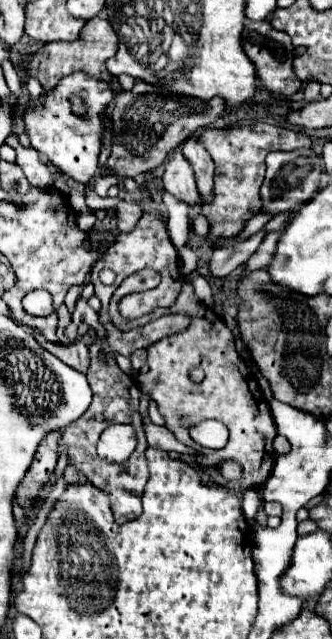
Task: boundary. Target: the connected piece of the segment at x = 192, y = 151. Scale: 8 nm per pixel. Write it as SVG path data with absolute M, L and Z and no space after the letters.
M190 135L184 145L182 151L186 155L186 159L192 163L194 173L196 173L196 183L198 183L198 191L200 197L204 201L212 199L212 185L214 185L214 163L210 159L210 155L206 153L206 149L200 145L200 135Z

